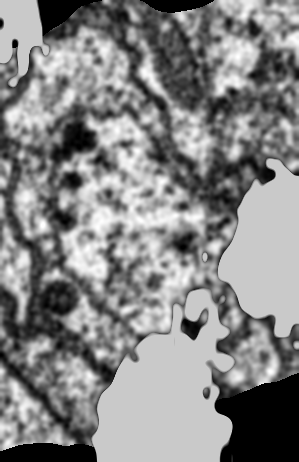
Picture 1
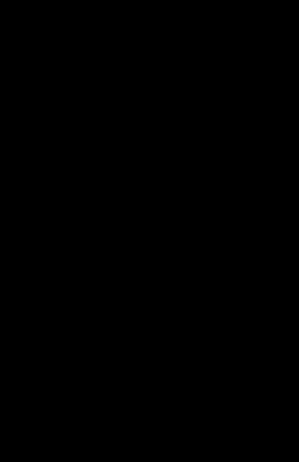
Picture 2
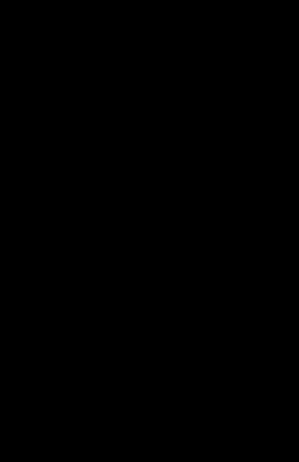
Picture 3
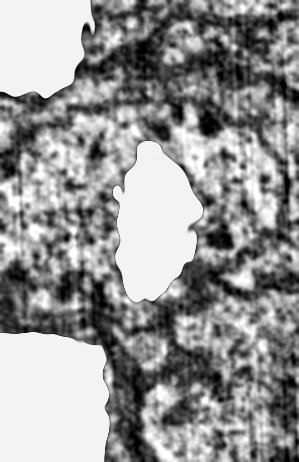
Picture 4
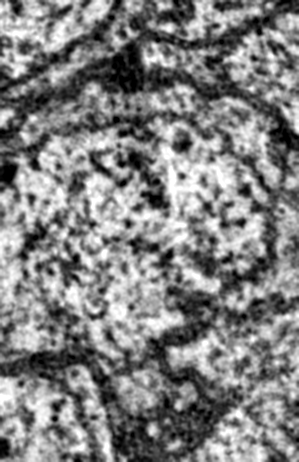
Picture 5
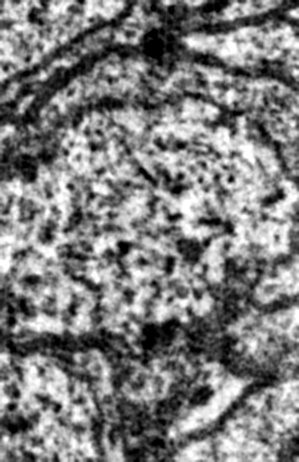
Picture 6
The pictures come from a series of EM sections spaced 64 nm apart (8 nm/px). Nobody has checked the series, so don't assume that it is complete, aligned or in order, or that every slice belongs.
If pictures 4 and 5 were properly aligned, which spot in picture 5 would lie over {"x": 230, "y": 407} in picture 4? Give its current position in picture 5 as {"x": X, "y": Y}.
{"x": 225, "y": 429}

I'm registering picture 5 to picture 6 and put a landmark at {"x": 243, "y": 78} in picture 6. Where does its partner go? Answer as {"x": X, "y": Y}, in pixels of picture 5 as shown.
{"x": 211, "y": 92}

